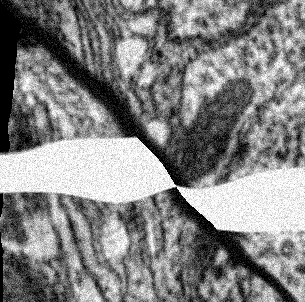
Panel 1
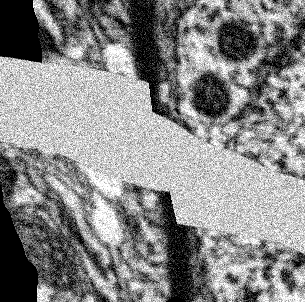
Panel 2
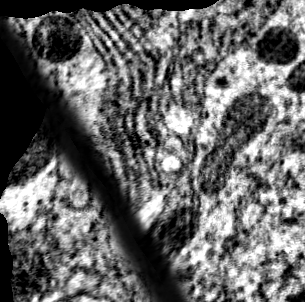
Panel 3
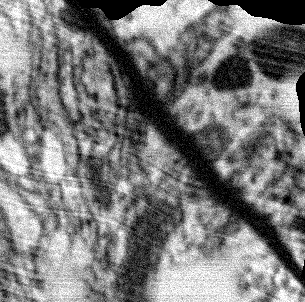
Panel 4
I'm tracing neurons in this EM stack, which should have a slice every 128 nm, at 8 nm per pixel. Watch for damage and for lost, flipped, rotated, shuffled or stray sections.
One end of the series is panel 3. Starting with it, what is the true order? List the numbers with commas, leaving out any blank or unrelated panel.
3, 4, 2, 1

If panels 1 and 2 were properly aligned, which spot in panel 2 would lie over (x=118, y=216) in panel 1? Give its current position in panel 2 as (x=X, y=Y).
(x=107, y=207)

